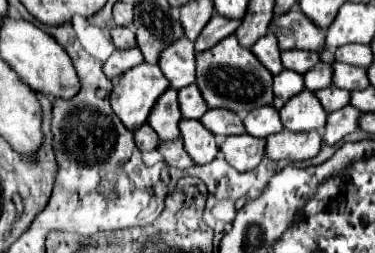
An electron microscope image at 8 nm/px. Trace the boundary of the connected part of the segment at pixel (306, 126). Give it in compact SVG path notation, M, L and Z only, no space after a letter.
M304 89L296 97L292 97L278 113L280 113L280 121L282 121L284 129L296 131L296 133L312 131L312 129L322 133L324 121L328 117L328 113L324 111L324 107L316 99L316 95L308 89Z

